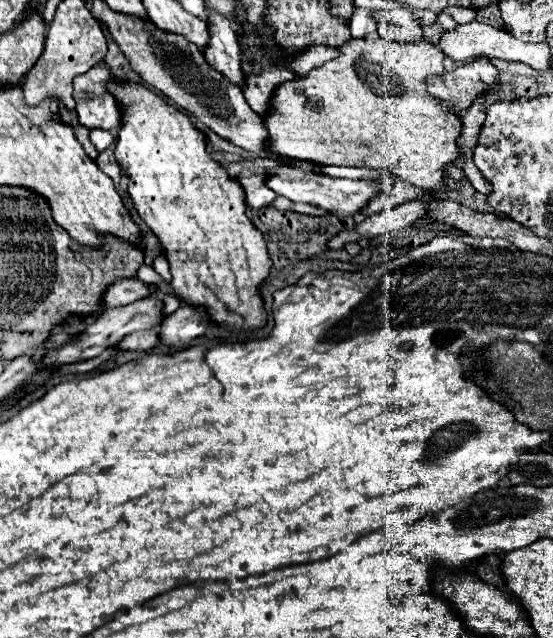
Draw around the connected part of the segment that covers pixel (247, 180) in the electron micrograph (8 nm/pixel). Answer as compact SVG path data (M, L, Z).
M242 170L238 174L238 182L244 188L246 206L252 210L268 206L276 198L276 194L264 184L264 174L256 176L252 170Z

